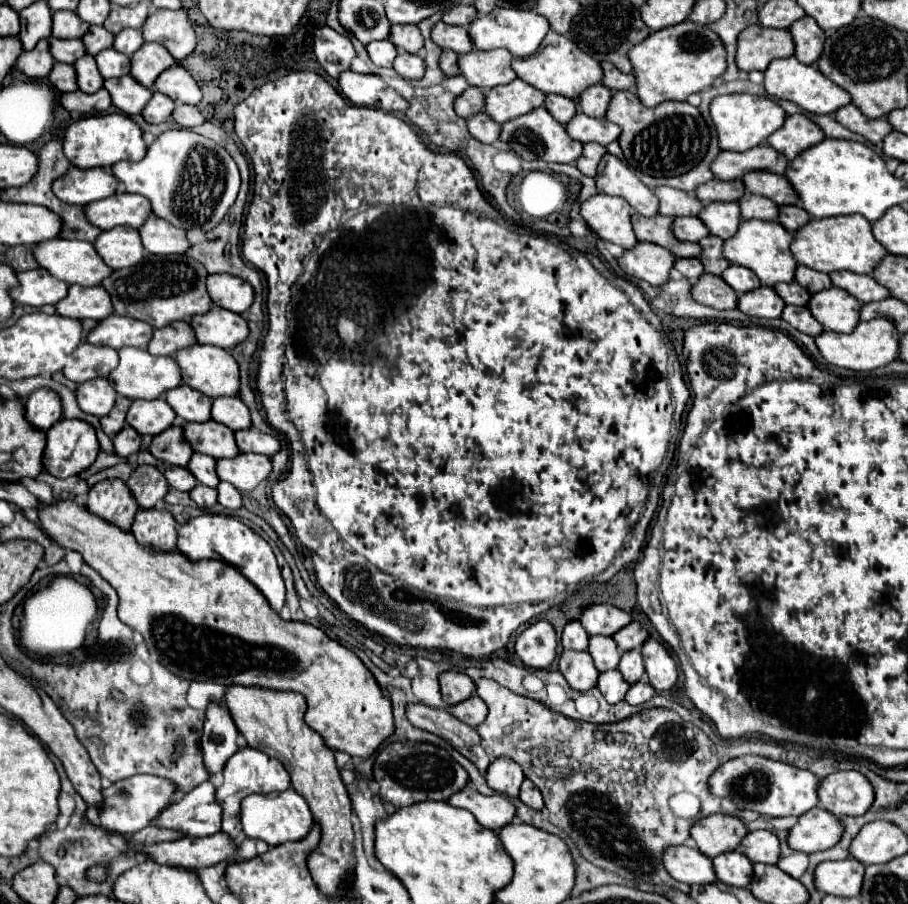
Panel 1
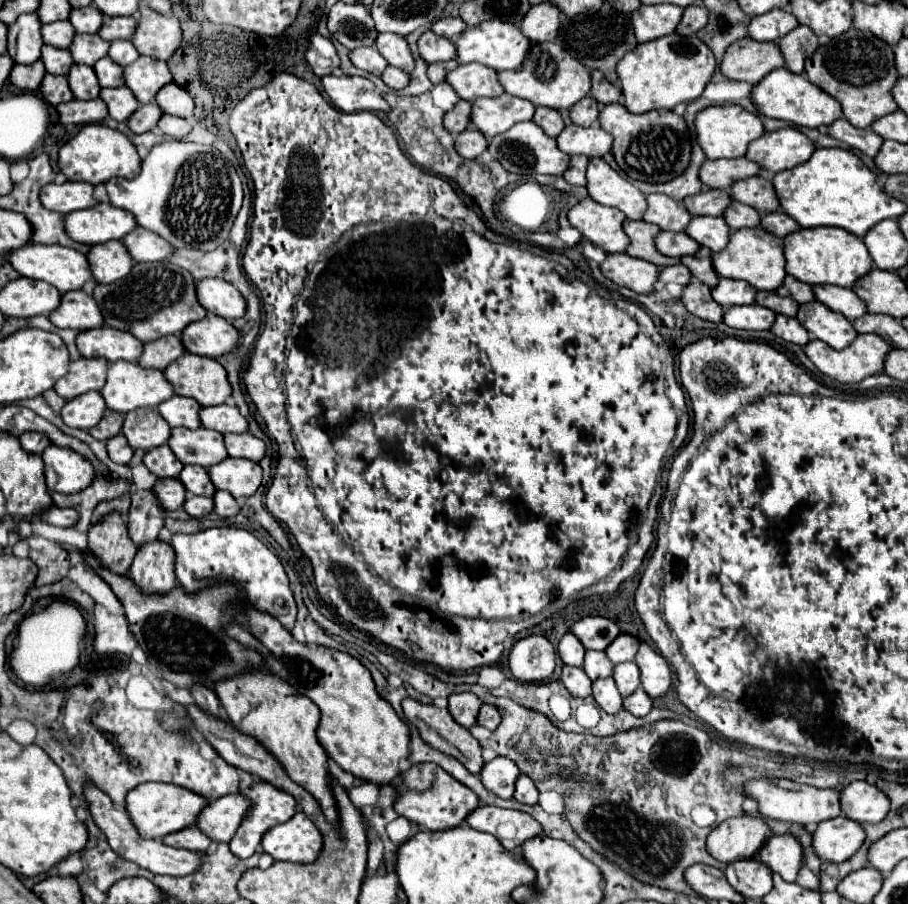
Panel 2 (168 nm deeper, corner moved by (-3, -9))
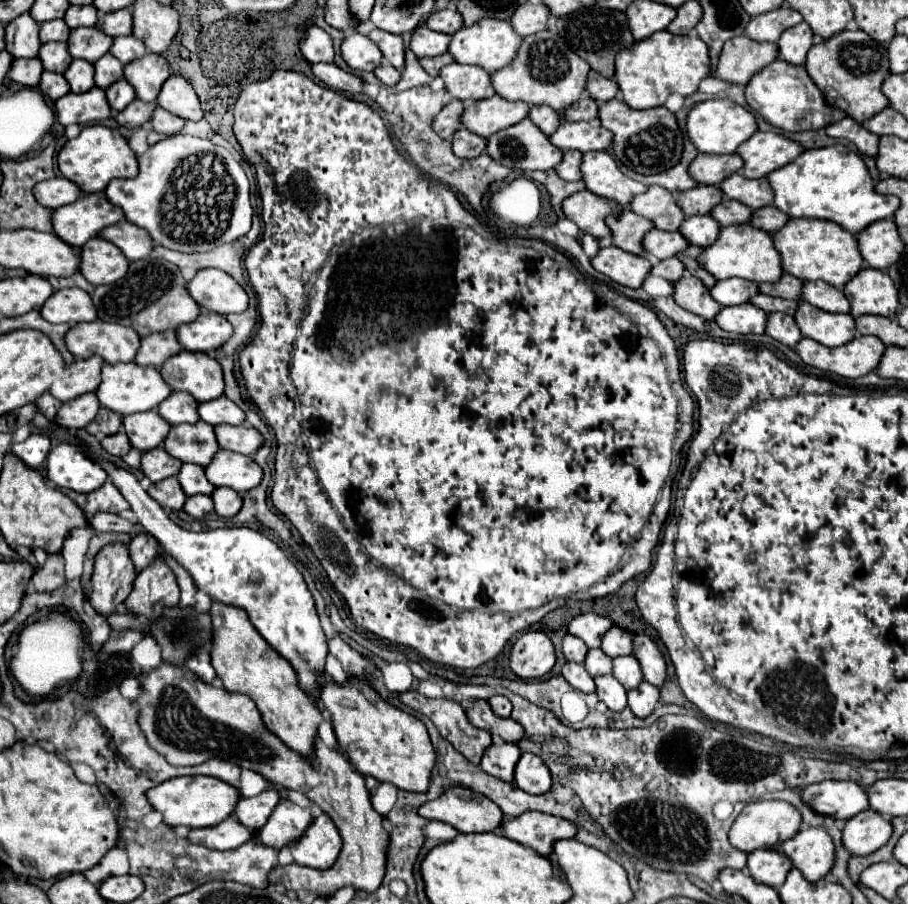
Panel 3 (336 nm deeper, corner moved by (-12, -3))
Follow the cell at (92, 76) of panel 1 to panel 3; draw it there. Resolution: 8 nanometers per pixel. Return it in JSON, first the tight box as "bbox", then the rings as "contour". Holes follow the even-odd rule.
{"bbox":[65,59,95,93],"contour":[[[75,59],[65,71],[65,79],[69,81],[73,93],[85,93],[95,87],[95,67],[85,59]]]}

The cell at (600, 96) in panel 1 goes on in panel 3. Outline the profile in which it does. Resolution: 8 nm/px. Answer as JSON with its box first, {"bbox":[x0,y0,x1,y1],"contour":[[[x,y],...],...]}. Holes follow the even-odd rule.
{"bbox":[565,97,599,121],"contour":[[[581,97],[575,105],[571,105],[567,111],[565,111],[565,119],[567,121],[573,121],[573,119],[583,119],[583,121],[591,121],[595,119],[599,113],[599,107],[597,107],[597,101],[593,97]]]}

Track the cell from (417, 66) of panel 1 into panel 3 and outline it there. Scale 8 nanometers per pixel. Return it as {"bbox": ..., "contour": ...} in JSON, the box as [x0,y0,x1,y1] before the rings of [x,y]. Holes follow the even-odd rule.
{"bbox":[373,63,401,85],"contour":[[[381,63],[375,71],[373,71],[379,79],[381,79],[381,83],[385,83],[385,85],[395,85],[399,79],[401,79],[401,71],[397,71],[393,65],[389,65],[389,63]]]}

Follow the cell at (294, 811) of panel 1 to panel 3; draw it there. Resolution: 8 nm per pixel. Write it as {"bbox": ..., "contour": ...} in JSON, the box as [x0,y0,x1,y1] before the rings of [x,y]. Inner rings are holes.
{"bbox":[289,813,341,869],"contour":[[[321,813],[297,841],[289,843],[289,851],[299,865],[327,869],[335,863],[341,851],[341,837],[335,823]]]}

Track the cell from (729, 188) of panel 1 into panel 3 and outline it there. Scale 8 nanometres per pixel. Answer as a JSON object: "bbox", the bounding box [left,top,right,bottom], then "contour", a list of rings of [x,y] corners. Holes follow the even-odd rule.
{"bbox":[677,185,723,217],"contour":[[[697,185],[677,195],[677,203],[685,211],[687,217],[709,213],[715,205],[721,203],[721,199],[723,199],[723,191],[711,185]]]}

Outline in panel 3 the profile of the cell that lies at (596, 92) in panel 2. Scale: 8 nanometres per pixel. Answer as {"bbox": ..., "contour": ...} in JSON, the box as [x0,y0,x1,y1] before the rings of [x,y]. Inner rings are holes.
{"bbox":[587,71,617,103],"contour":[[[591,71],[589,73],[589,83],[587,83],[587,91],[589,95],[599,101],[599,103],[605,103],[605,101],[611,101],[617,97],[617,83],[613,79],[607,79],[603,75],[599,75],[597,71]]]}

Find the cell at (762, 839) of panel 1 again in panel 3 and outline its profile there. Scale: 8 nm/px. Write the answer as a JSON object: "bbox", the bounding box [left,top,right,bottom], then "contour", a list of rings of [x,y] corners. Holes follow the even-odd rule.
{"bbox":[779,827,833,881],"contour":[[[821,827],[799,829],[797,835],[781,843],[779,849],[791,859],[793,867],[797,867],[807,881],[823,879],[833,867],[833,841]]]}

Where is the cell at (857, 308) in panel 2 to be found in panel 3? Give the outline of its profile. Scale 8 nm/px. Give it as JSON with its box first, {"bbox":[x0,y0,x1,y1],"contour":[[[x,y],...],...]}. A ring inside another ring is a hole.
{"bbox":[803,281,851,313],"contour":[[[807,281],[803,285],[803,301],[823,311],[831,311],[831,313],[849,313],[851,311],[847,295],[841,289],[825,281]]]}

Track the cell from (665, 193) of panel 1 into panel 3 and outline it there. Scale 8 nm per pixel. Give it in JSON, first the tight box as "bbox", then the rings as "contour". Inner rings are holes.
{"bbox":[631,185,685,231],"contour":[[[651,185],[643,195],[637,195],[631,203],[631,209],[637,215],[651,219],[657,229],[665,231],[677,231],[685,219],[675,195],[659,185]]]}

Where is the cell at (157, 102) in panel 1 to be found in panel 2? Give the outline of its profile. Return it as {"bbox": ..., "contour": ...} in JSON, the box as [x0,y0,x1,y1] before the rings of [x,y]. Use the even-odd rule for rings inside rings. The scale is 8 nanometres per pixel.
{"bbox":[128,103,162,133],"contour":[[[148,103],[148,105],[140,105],[132,117],[128,119],[128,127],[132,133],[146,133],[152,131],[160,119],[162,111],[156,103]]]}

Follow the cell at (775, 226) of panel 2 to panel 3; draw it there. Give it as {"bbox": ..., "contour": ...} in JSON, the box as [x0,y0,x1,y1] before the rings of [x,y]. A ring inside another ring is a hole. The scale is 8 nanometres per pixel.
{"bbox":[751,205,789,233],"contour":[[[767,205],[767,207],[755,209],[753,211],[753,217],[751,217],[751,223],[755,227],[763,227],[769,233],[775,233],[787,221],[789,221],[789,215],[783,215],[783,211],[779,211],[775,205]]]}

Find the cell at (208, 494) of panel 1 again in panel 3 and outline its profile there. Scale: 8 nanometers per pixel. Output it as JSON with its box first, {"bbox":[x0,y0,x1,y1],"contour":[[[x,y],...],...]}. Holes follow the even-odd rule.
{"bbox":[183,495,213,519],"contour":[[[193,495],[185,501],[183,509],[195,519],[203,519],[213,509],[213,499],[209,495]]]}

